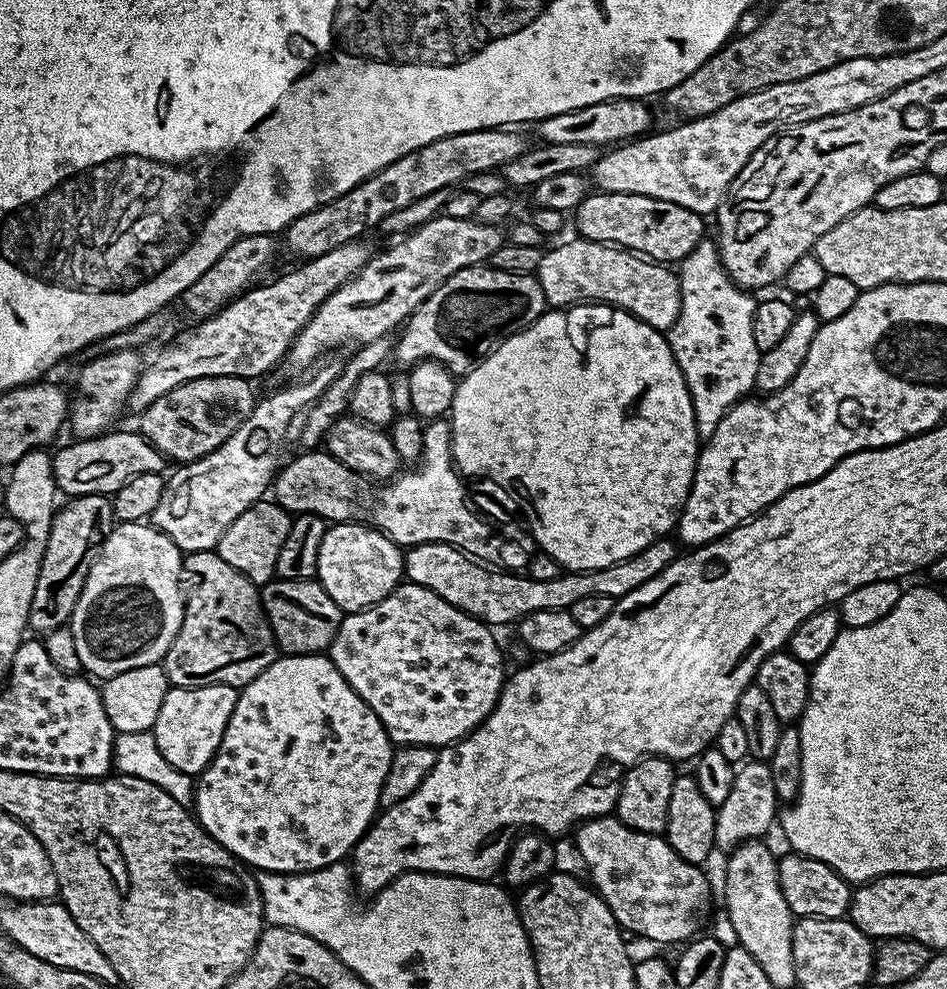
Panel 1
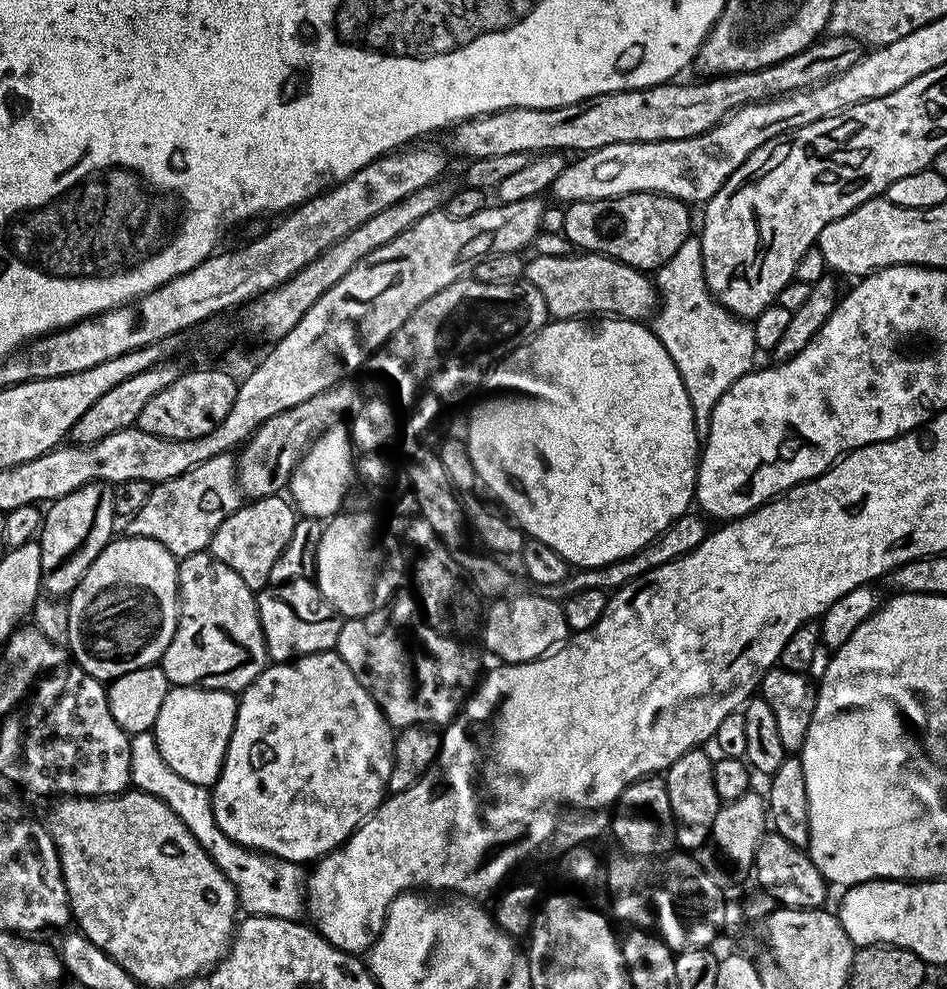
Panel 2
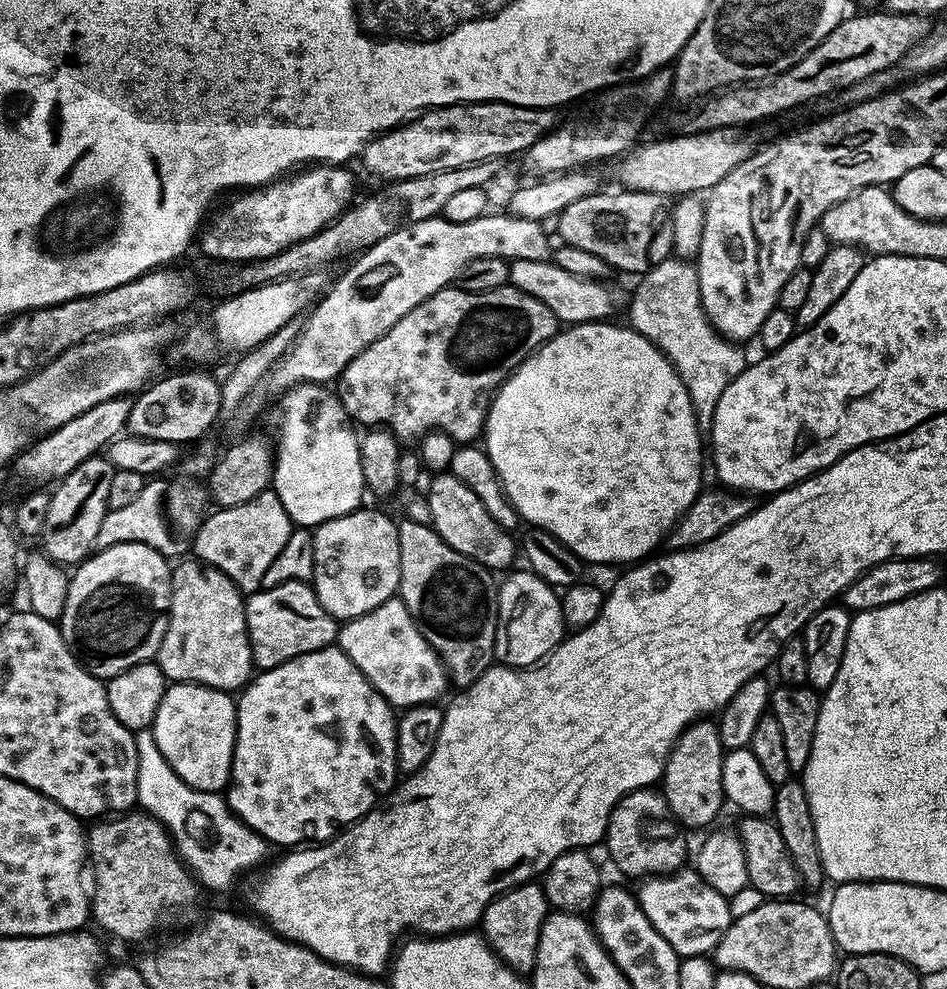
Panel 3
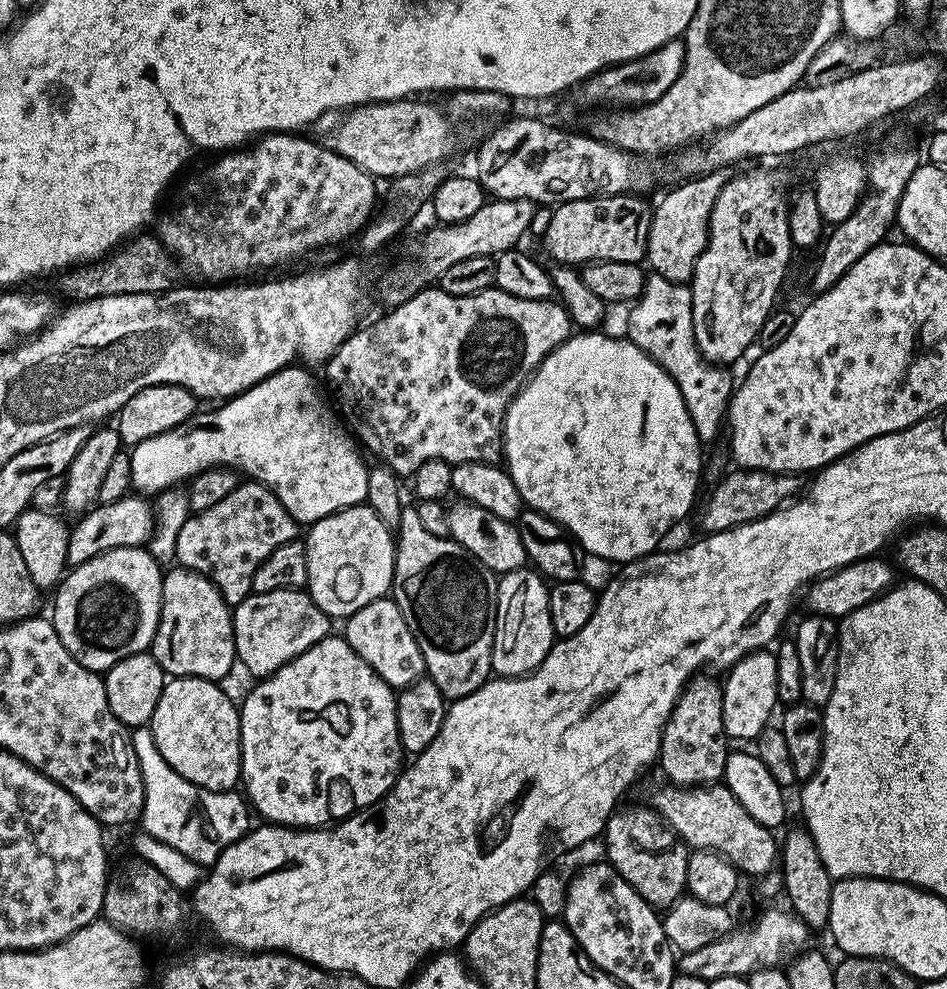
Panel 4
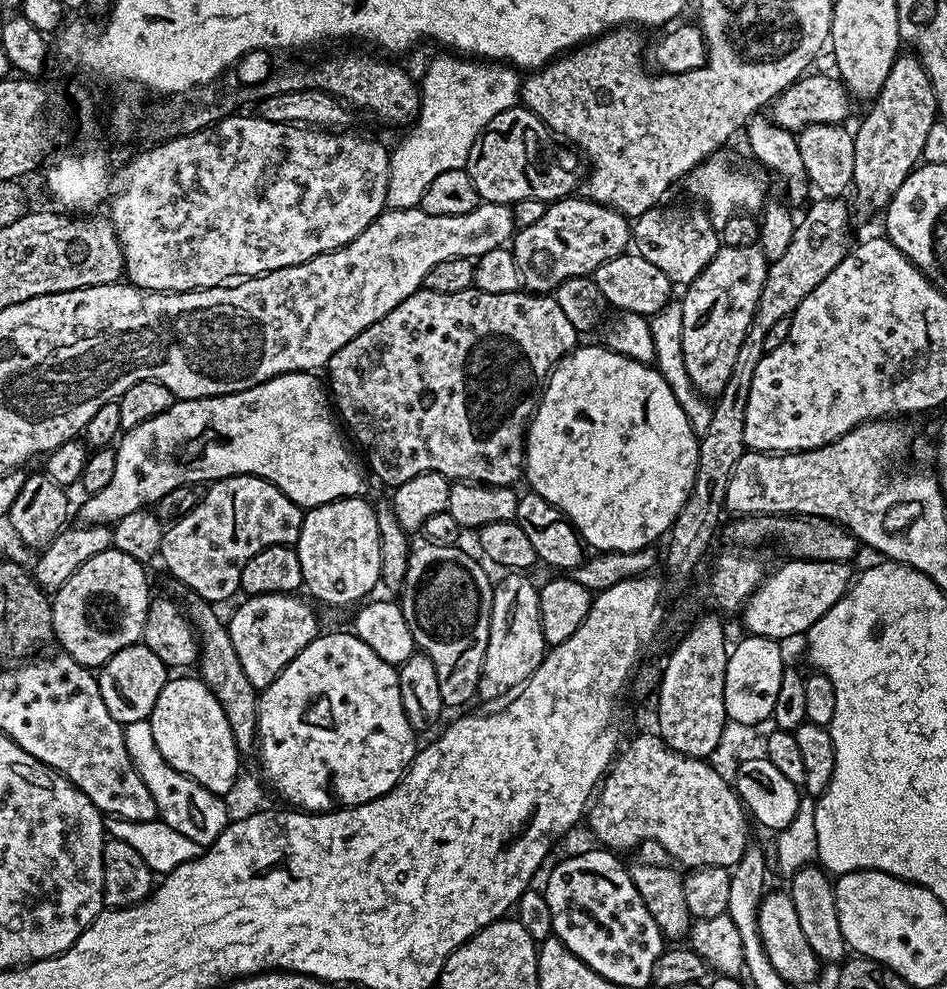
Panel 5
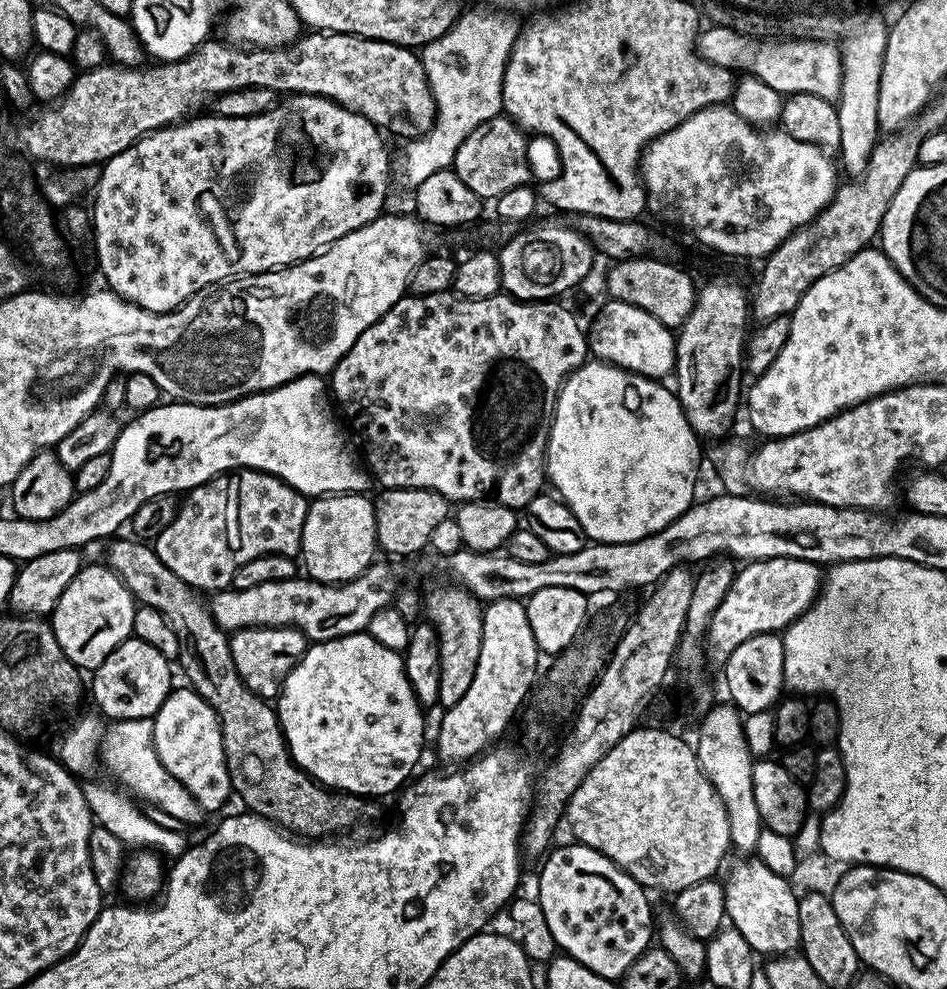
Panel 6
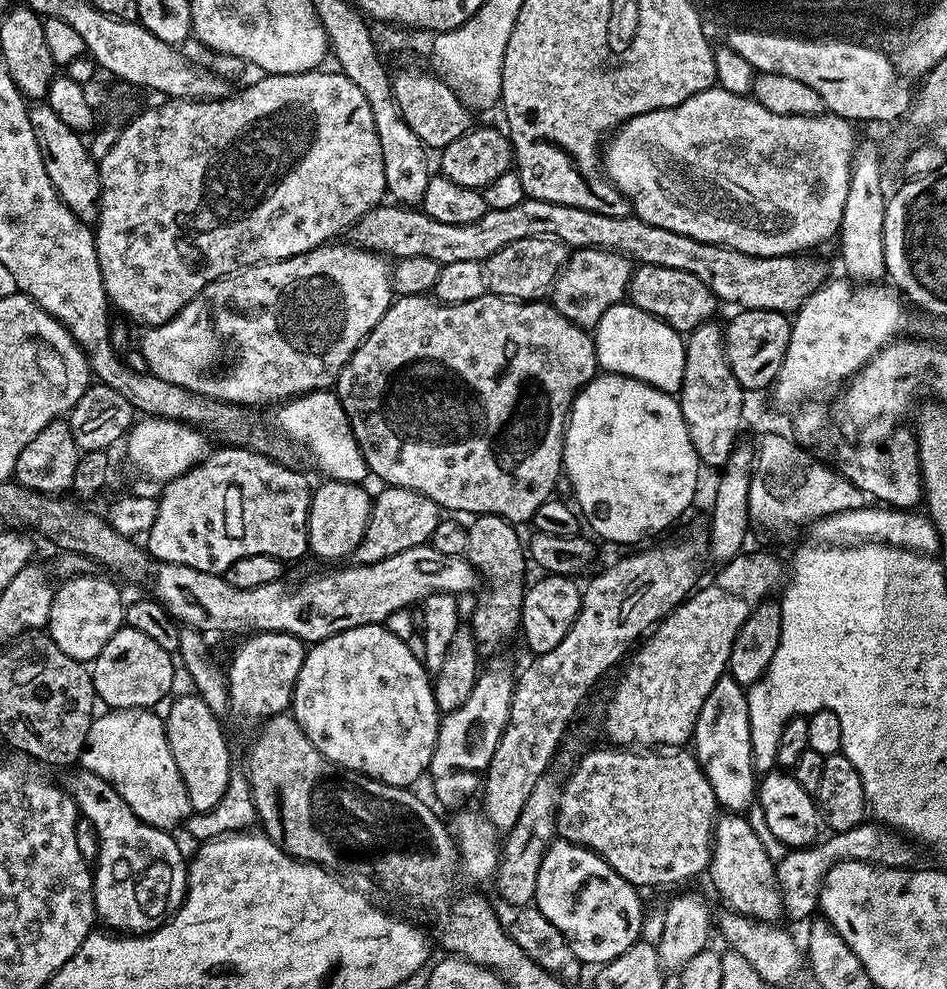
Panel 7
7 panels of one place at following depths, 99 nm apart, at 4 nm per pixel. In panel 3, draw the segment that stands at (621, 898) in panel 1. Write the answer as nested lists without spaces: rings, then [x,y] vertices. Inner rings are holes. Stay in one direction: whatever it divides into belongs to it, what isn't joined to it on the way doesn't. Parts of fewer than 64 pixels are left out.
[[[685,866],[679,872],[665,877],[654,876],[643,881],[640,892],[635,893],[640,903],[642,914],[670,942],[670,946],[681,957],[703,956],[711,953],[722,934],[731,926],[731,906],[729,897],[718,894],[714,886],[710,886],[699,874],[695,867]]]

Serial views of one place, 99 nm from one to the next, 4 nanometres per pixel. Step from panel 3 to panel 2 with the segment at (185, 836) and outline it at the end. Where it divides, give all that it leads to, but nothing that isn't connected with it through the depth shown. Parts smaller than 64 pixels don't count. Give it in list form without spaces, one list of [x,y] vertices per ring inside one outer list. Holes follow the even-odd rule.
[[[137,732],[131,737],[130,746],[130,774],[132,775],[131,787],[133,789],[154,794],[182,822],[186,822],[186,830],[198,838],[198,846],[206,850],[210,858],[230,878],[236,887],[238,904],[245,913],[253,916],[273,916],[295,920],[306,908],[306,872],[301,865],[283,860],[277,856],[269,856],[266,852],[254,852],[251,848],[244,848],[238,842],[226,838],[214,818],[212,798],[209,789],[202,784],[186,782],[182,774],[174,774],[170,766],[162,758],[156,745],[156,738],[152,732]],[[245,908],[245,909],[244,909]]]

